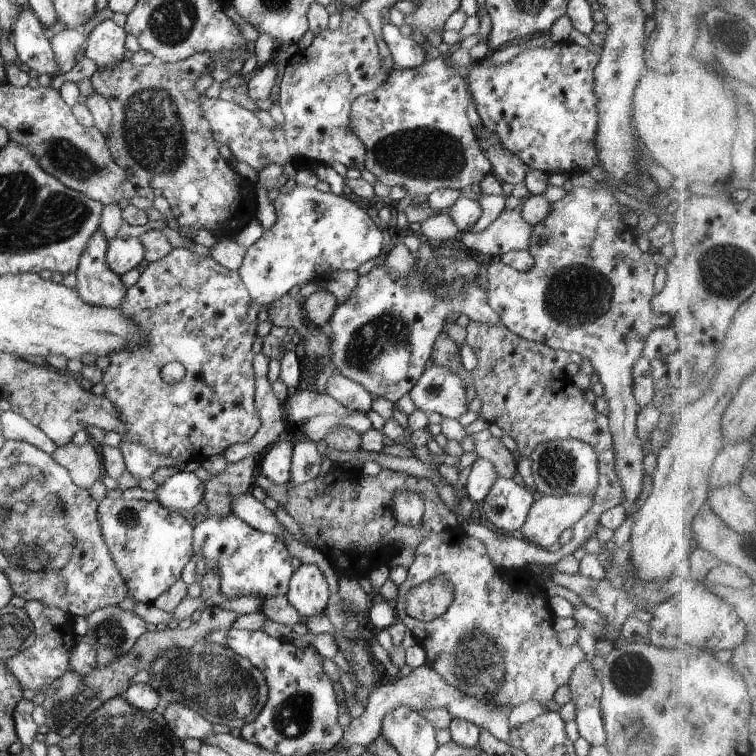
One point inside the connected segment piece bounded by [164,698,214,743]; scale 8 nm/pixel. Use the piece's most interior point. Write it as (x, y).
(185, 723)

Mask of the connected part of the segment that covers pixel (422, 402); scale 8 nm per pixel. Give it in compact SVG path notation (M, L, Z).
M429 364L421 373L414 388L408 392L414 406L430 414L436 412L443 418L458 419L462 414L468 412L468 400L466 400L466 387L464 382L455 373L440 364Z

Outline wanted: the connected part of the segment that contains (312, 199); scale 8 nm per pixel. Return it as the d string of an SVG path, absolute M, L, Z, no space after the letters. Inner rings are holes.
M295 184L293 190L273 200L276 222L250 248L247 248L238 274L252 299L266 306L288 294L294 286L310 280L323 280L338 270L356 271L360 264L380 256L381 226L370 218L370 210L360 208L349 198L316 187Z

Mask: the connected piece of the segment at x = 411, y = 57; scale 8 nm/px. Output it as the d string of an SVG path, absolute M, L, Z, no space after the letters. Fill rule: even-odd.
M382 24L382 37L390 49L394 69L416 68L425 61L425 47L417 44L412 37L404 36L394 24Z

